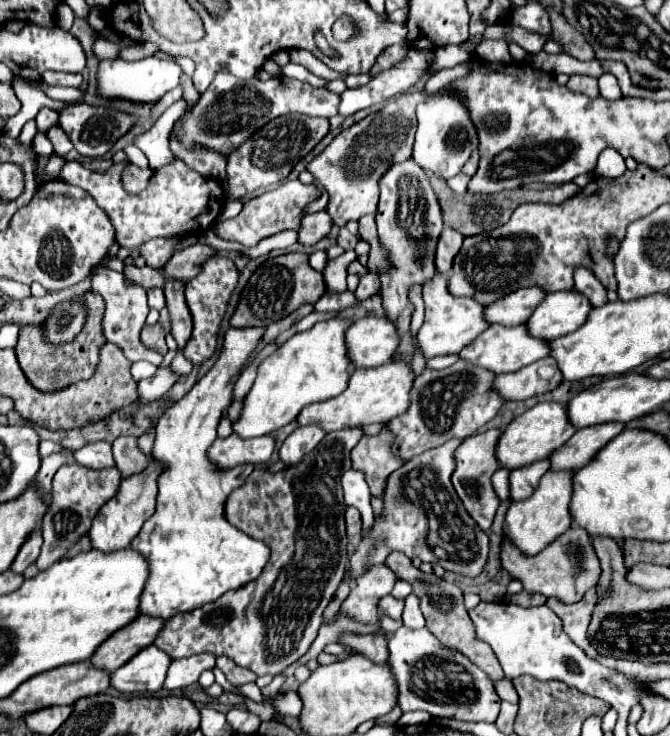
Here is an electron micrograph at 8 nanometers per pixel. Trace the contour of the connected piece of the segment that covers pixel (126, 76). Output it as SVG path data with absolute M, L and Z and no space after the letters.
M148 57L134 63L124 59L100 61L98 87L100 87L100 95L106 99L120 97L120 99L132 99L132 101L158 101L162 95L166 95L168 91L180 85L180 75L182 75L182 69L170 59Z

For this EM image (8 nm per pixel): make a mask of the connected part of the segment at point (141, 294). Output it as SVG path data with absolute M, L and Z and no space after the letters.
M96 269L96 273L92 273L92 289L94 291L100 291L104 301L106 301L106 313L104 313L104 335L110 343L116 343L124 349L124 355L130 359L130 361L150 361L154 365L160 365L162 363L162 355L156 351L150 351L146 349L142 343L140 343L140 329L146 321L146 315L150 311L148 303L146 303L146 289L140 287L140 285L134 285L134 283L128 283L126 285L126 277L124 273L118 273L118 271L112 271L112 269Z

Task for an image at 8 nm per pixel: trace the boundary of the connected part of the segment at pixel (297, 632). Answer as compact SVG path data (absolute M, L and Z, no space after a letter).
M360 429L332 431L320 441L320 445L306 455L298 465L292 465L284 471L270 473L268 467L258 467L244 487L236 489L226 501L226 517L240 531L264 541L272 549L272 557L264 567L264 573L256 583L248 583L236 591L224 593L220 599L206 603L204 607L192 613L178 613L168 621L168 629L156 639L156 647L168 653L172 659L182 659L196 653L216 653L230 657L236 665L254 671L256 675L280 675L288 665L298 661L312 641L316 639L318 627L322 623L322 611L330 603L334 591L338 589L344 567L348 561L346 555L346 527L344 527L344 493L340 477L346 469L352 469L350 451L360 441Z

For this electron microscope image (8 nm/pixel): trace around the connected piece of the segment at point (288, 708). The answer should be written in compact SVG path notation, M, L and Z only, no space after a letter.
M288 691L288 693L278 693L276 699L270 701L280 713L292 713L298 715L302 711L302 699L296 691Z

